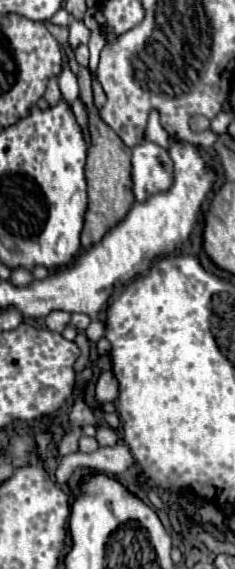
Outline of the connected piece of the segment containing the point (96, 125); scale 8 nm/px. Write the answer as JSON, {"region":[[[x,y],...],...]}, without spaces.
{"region":[[[46,21],[48,31],[52,33],[52,37],[62,45],[68,65],[70,69],[76,73],[78,77],[78,85],[80,85],[80,97],[82,101],[86,101],[88,105],[88,131],[90,131],[90,153],[86,159],[86,185],[88,185],[88,211],[86,211],[86,221],[84,221],[84,229],[82,229],[82,245],[94,245],[98,243],[108,229],[112,229],[118,221],[122,221],[128,213],[128,209],[134,203],[134,193],[132,193],[132,179],[130,179],[130,157],[132,151],[130,147],[126,147],[122,143],[122,139],[114,133],[114,129],[110,129],[94,111],[92,107],[92,87],[90,87],[90,71],[88,67],[80,67],[74,59],[74,51],[68,45],[68,27],[58,27],[52,25],[50,21]]]}

